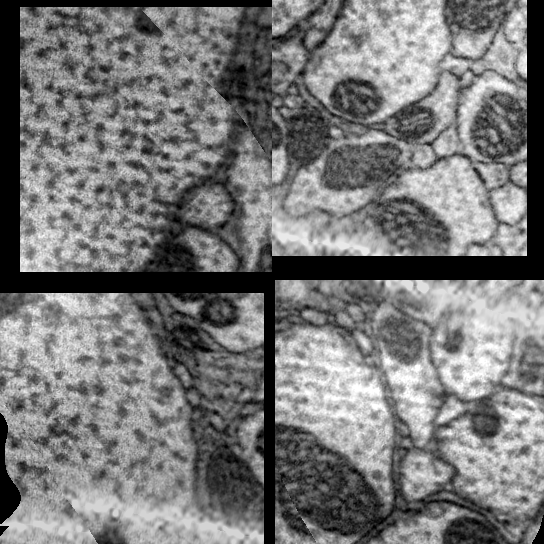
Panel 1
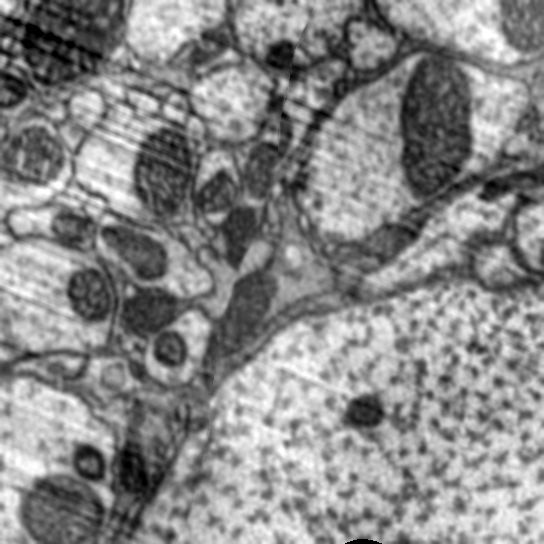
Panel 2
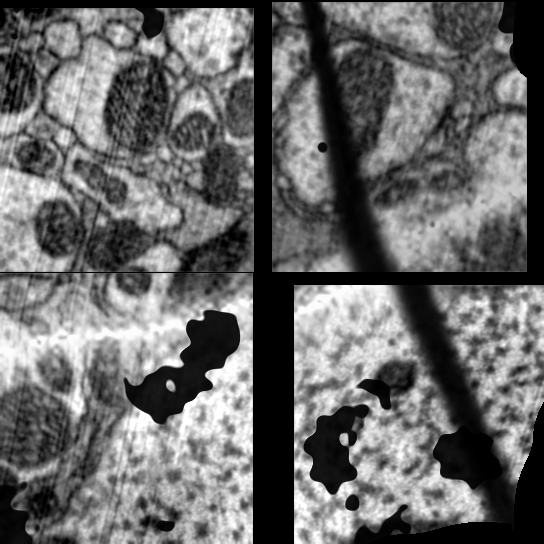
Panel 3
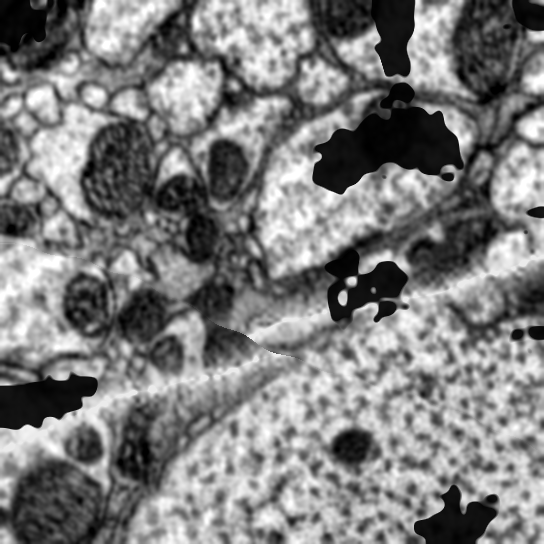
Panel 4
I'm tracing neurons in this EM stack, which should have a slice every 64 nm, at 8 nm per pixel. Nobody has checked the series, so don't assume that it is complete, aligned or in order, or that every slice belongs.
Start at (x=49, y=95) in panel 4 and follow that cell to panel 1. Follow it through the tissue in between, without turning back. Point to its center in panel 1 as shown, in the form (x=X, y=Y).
(x=509, y=203)

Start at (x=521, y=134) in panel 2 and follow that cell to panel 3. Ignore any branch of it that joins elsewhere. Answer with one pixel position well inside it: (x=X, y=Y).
(x=435, y=146)

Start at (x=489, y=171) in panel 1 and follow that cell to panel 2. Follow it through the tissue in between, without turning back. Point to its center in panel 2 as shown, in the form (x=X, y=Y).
(x=72, y=134)

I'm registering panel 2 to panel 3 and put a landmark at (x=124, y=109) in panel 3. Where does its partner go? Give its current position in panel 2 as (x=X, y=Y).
(x=150, y=175)

